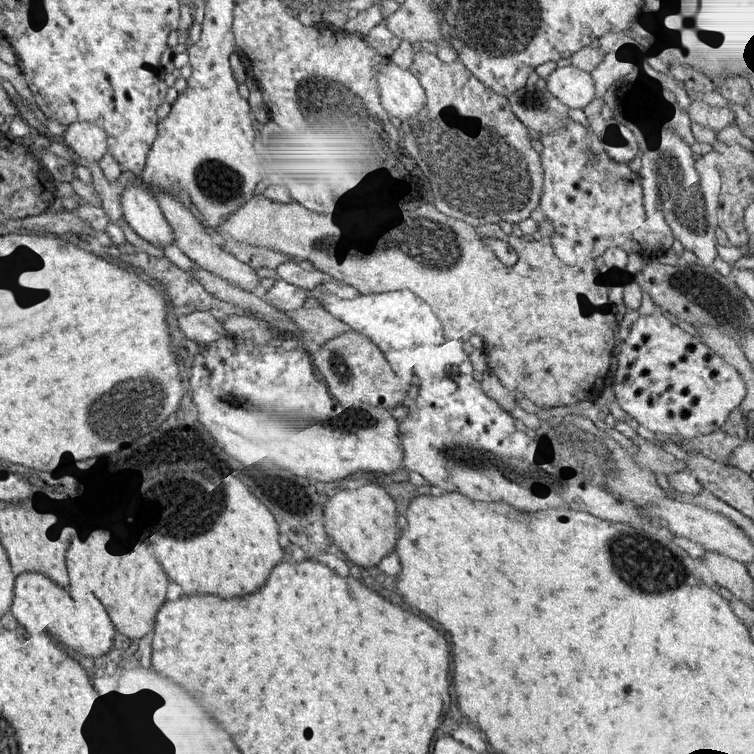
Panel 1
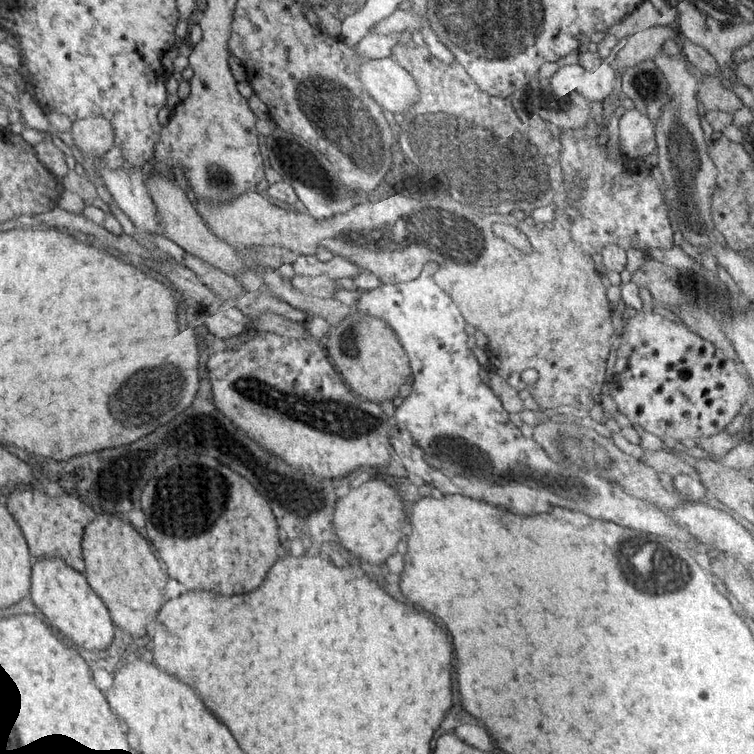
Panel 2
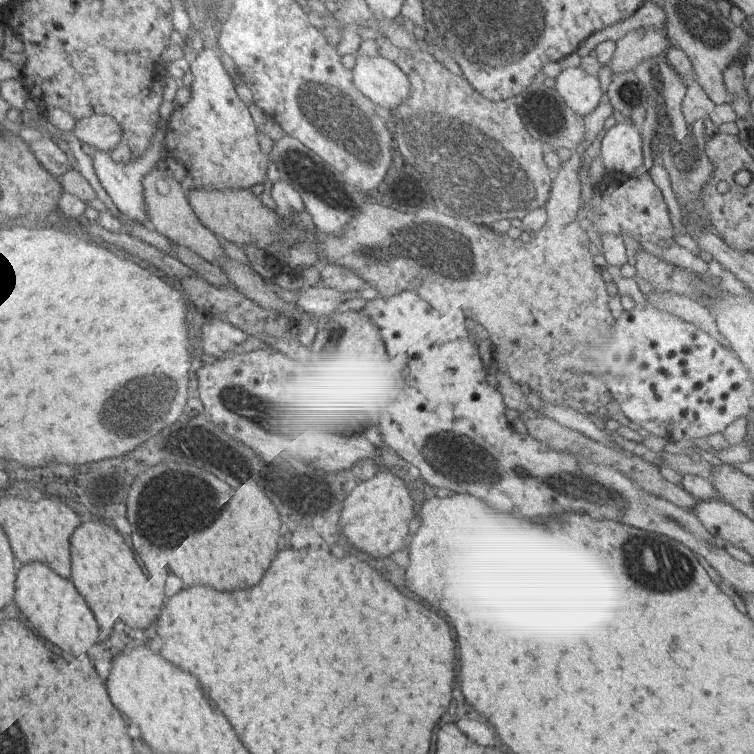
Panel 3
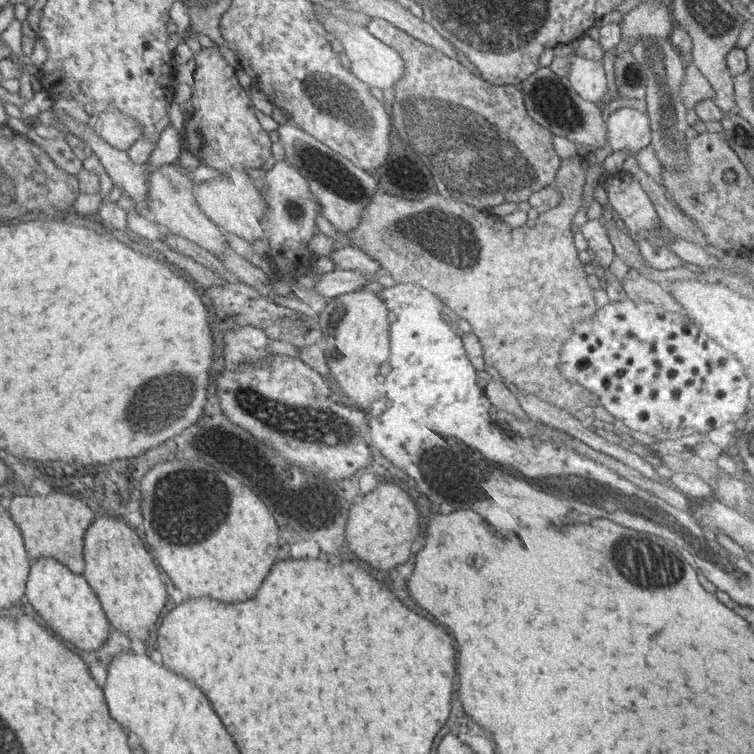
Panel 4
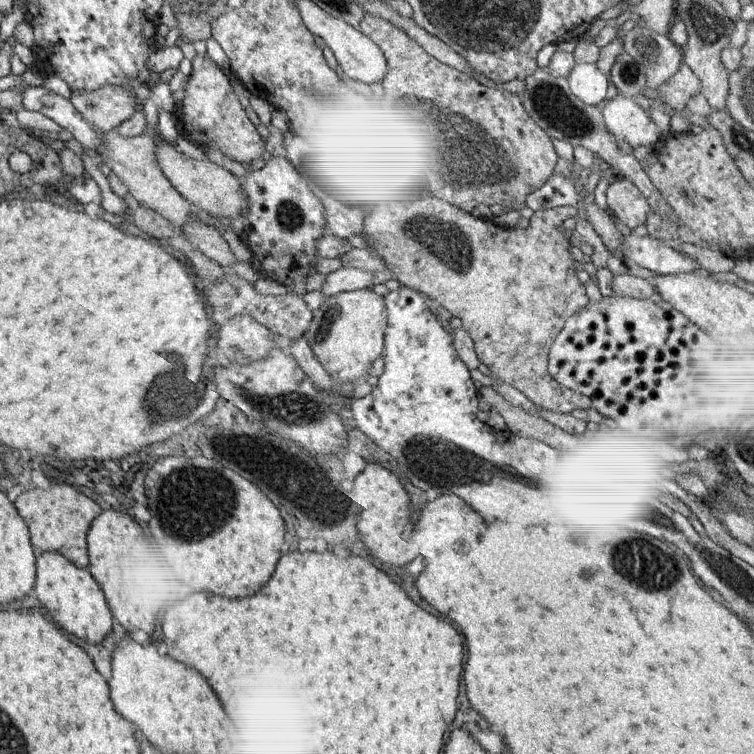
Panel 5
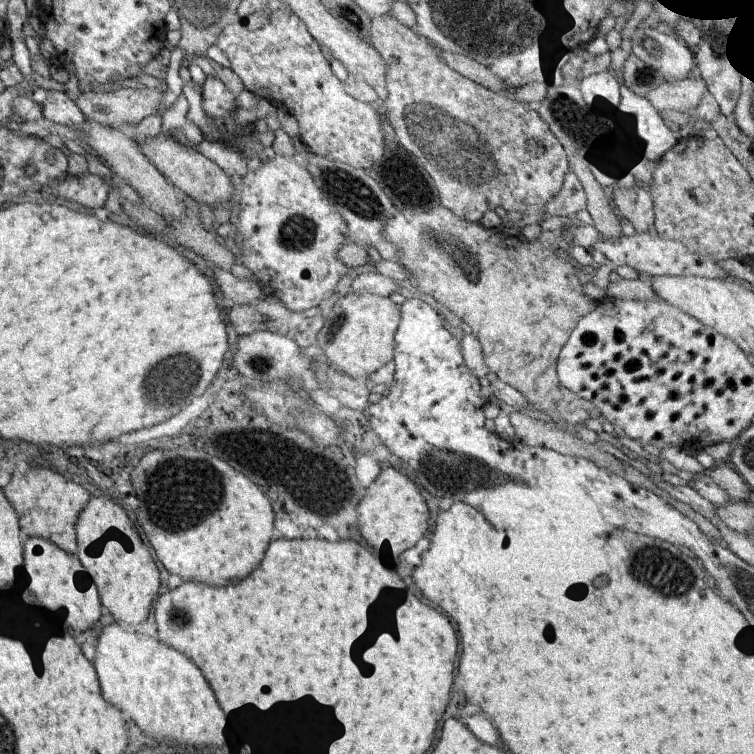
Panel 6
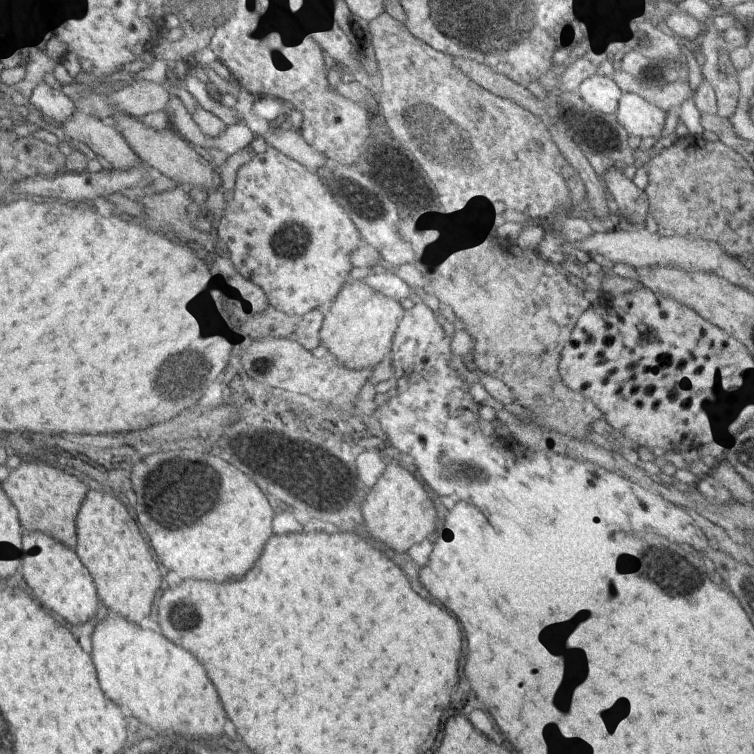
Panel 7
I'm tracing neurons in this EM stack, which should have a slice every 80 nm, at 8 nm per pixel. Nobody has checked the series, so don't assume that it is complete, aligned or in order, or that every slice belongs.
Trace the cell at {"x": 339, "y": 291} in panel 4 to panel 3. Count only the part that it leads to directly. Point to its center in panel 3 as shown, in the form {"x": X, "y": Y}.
{"x": 318, "y": 302}

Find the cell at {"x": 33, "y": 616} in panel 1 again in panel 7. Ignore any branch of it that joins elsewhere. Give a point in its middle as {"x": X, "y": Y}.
{"x": 53, "y": 571}

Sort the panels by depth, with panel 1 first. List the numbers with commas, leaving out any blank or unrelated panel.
1, 2, 3, 4, 5, 6, 7

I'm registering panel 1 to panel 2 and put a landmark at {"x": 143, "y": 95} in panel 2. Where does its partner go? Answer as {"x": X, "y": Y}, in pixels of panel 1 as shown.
{"x": 142, "y": 95}

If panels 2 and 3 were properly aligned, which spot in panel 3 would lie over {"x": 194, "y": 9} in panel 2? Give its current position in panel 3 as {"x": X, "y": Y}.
{"x": 193, "y": 11}

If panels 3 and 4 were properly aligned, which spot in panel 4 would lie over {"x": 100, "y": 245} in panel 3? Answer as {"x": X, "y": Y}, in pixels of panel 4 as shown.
{"x": 114, "y": 246}

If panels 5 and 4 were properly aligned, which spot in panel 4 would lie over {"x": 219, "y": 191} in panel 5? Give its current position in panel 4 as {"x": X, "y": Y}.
{"x": 236, "y": 206}

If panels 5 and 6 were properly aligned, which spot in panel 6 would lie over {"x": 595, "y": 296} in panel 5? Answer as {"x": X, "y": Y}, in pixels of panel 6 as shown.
{"x": 606, "y": 303}

